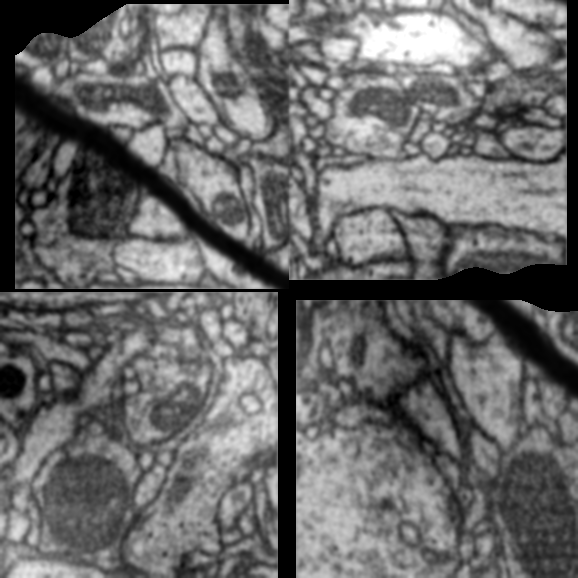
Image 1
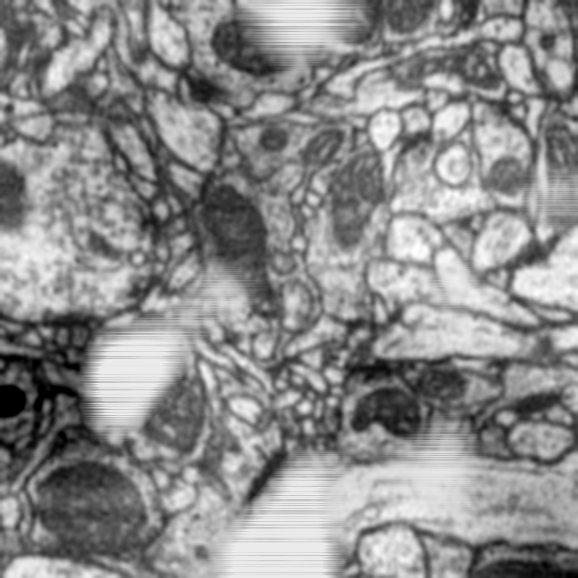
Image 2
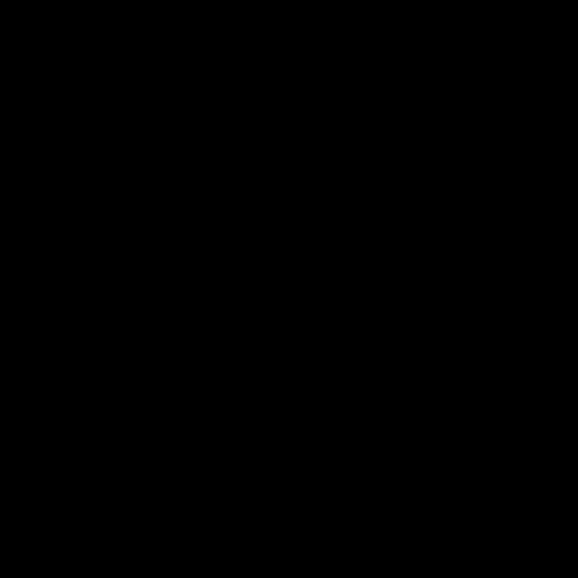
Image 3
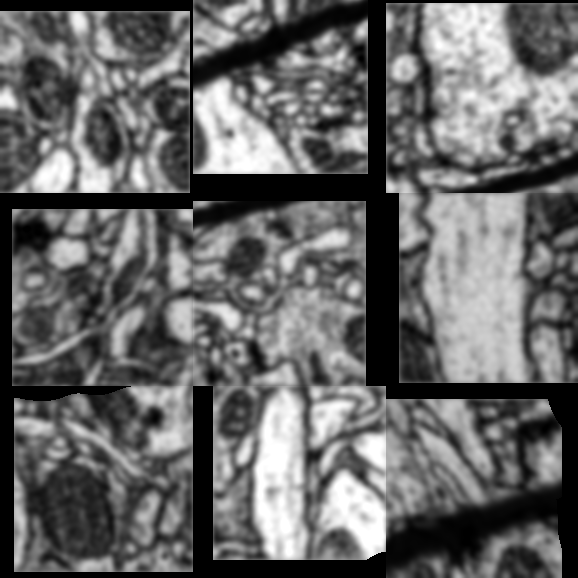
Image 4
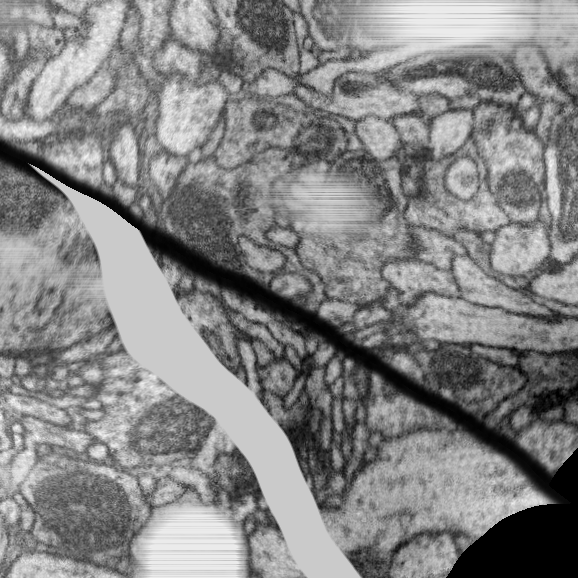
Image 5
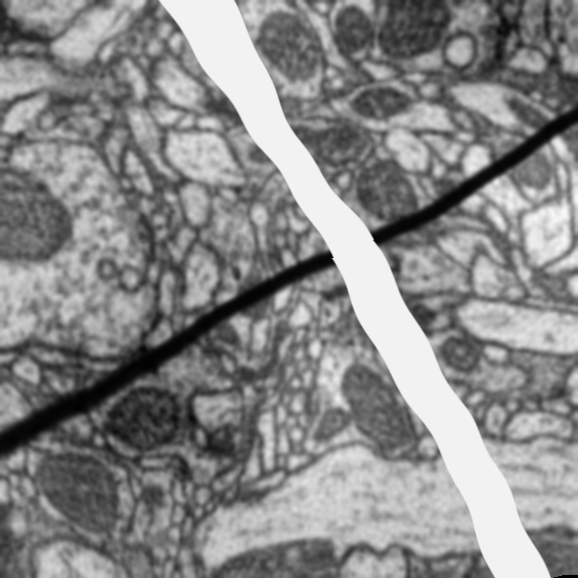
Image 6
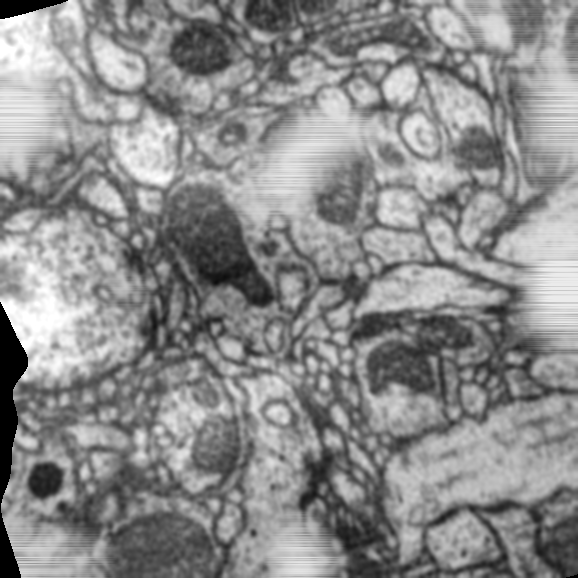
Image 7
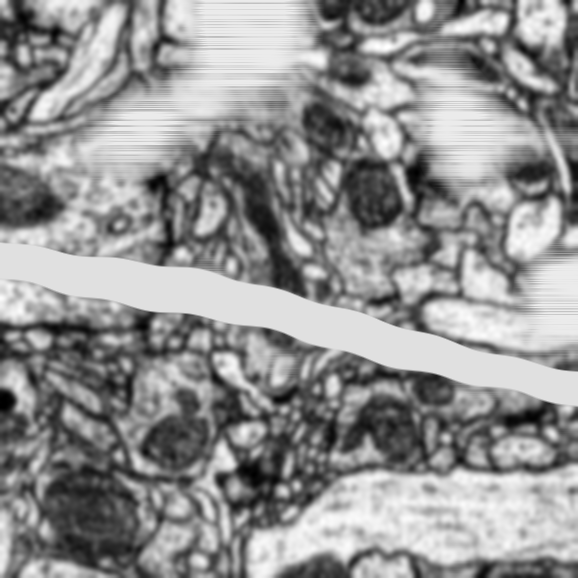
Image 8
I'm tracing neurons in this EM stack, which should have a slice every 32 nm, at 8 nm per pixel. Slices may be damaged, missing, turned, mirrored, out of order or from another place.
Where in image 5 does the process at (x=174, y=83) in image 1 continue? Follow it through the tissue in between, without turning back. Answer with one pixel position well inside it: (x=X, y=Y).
(x=528, y=57)

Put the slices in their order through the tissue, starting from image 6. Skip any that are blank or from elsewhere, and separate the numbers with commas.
6, 4, 8, 5, 2, 7, 1

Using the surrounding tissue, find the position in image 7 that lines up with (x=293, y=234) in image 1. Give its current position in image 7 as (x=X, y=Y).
(x=378, y=547)

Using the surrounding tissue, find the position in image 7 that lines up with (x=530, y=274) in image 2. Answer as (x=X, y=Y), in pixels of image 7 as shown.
(x=516, y=242)

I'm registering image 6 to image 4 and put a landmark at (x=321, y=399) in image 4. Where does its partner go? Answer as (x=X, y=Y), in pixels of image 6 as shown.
(x=469, y=280)

